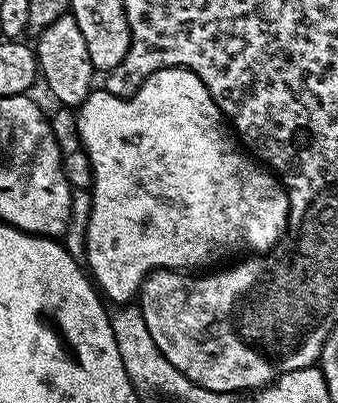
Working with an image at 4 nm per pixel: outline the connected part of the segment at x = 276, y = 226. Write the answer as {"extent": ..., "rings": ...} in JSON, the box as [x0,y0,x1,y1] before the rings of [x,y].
{"extent":[76,68,289,306],"rings":[[[164,68],[139,86],[139,90],[132,96],[116,96],[104,90],[94,90],[81,107],[76,109],[77,129],[79,138],[89,155],[89,161],[93,167],[93,187],[91,195],[93,205],[89,221],[85,223],[85,246],[83,260],[87,265],[88,275],[94,285],[99,289],[100,295],[106,301],[114,300],[114,305],[125,306],[129,300],[138,295],[142,282],[149,277],[150,272],[162,270],[199,270],[202,264],[217,266],[224,256],[237,252],[240,248],[249,247],[253,254],[264,254],[277,247],[281,243],[286,228],[289,226],[289,194],[285,191],[285,185],[264,163],[258,162],[242,145],[238,137],[230,131],[231,125],[225,118],[225,113],[219,110],[213,96],[207,90],[204,80],[198,78],[189,68]]]}

